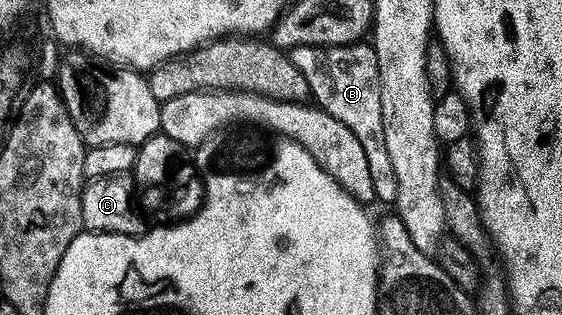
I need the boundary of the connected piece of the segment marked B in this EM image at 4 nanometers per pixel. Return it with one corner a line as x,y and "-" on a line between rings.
358,43
355,45
300,45
294,49
288,50
291,63
295,63
295,67
299,67
299,71
303,75
303,79
307,79
307,87
312,100
315,102
316,108
327,111
327,115
331,115
335,119
339,119
339,123
343,123
343,127
347,127
351,131
351,135
355,135
355,139
359,139
363,152
367,154
367,163
371,170
371,180
375,186
377,201
380,204
392,206
399,195
399,178
395,176
395,166
391,163
391,154
387,152
387,139
383,135
383,99
381,98
381,84
379,83
379,63
377,56
373,50
372,44

